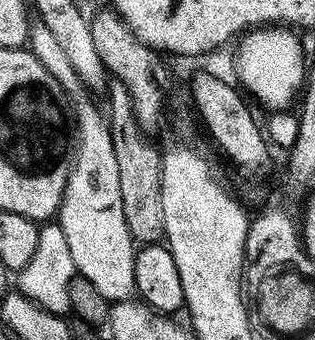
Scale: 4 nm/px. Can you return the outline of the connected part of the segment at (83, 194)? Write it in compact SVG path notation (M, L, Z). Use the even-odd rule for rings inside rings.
M34 20L30 24L27 45L51 77L63 87L76 115L76 165L72 167L71 177L68 178L67 188L64 189L64 199L57 214L57 225L67 239L73 268L80 276L91 281L101 297L110 303L130 302L136 296L134 261L137 249L123 215L119 161L116 160L108 120L104 112L100 112L93 103L92 92L76 73L63 45L41 20Z

